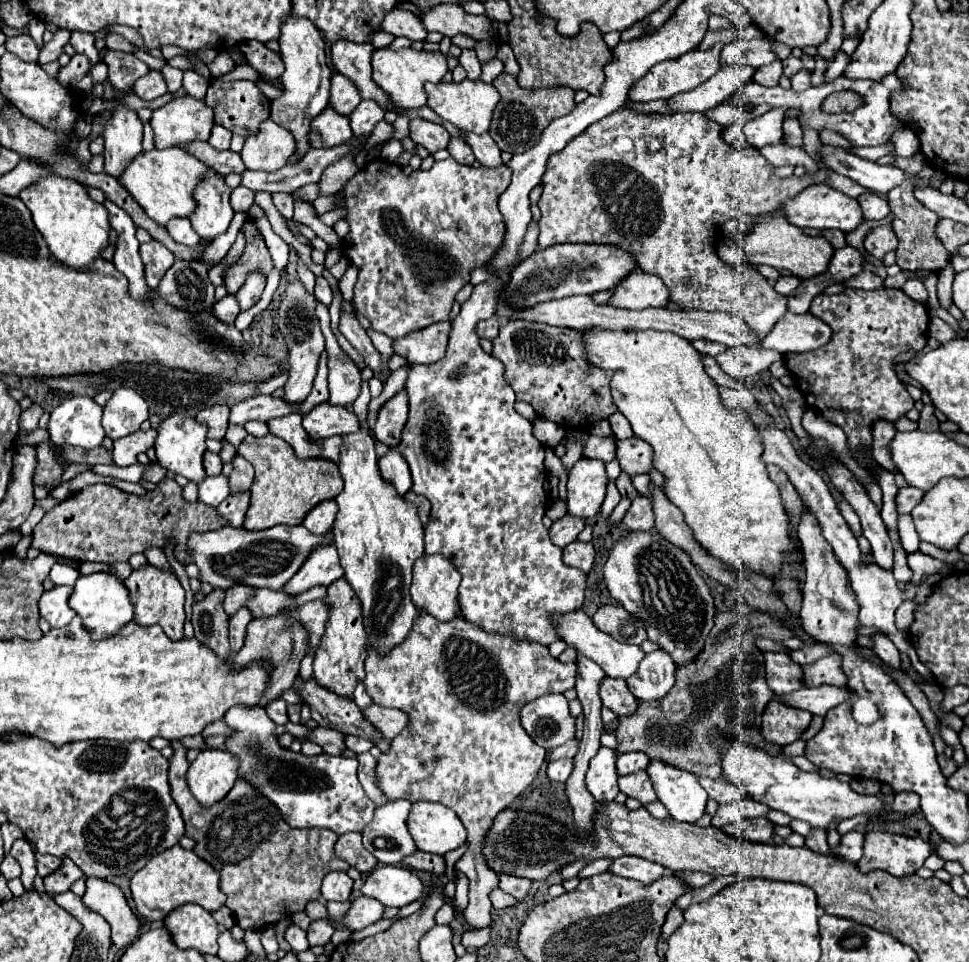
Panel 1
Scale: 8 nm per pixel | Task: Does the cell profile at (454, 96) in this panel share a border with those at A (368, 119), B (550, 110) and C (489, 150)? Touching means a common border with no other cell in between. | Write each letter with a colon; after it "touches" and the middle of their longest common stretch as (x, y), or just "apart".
A: apart
B: touches (495, 105)
C: touches (475, 132)

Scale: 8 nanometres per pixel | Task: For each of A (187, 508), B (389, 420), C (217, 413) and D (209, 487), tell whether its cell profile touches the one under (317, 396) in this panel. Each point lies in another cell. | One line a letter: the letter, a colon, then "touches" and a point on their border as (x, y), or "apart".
A: apart
B: apart
C: apart
D: apart

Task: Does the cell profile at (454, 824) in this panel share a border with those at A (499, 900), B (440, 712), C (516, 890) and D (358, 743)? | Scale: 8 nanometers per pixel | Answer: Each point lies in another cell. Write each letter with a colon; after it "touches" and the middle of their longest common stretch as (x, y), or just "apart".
A: apart
B: touches (449, 808)
C: apart
D: apart

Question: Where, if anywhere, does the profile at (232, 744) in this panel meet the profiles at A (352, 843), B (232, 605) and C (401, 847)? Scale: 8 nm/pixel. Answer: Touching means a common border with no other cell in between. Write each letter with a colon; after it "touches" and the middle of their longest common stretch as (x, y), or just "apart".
A: touches (350, 831)
B: apart
C: touches (371, 820)

